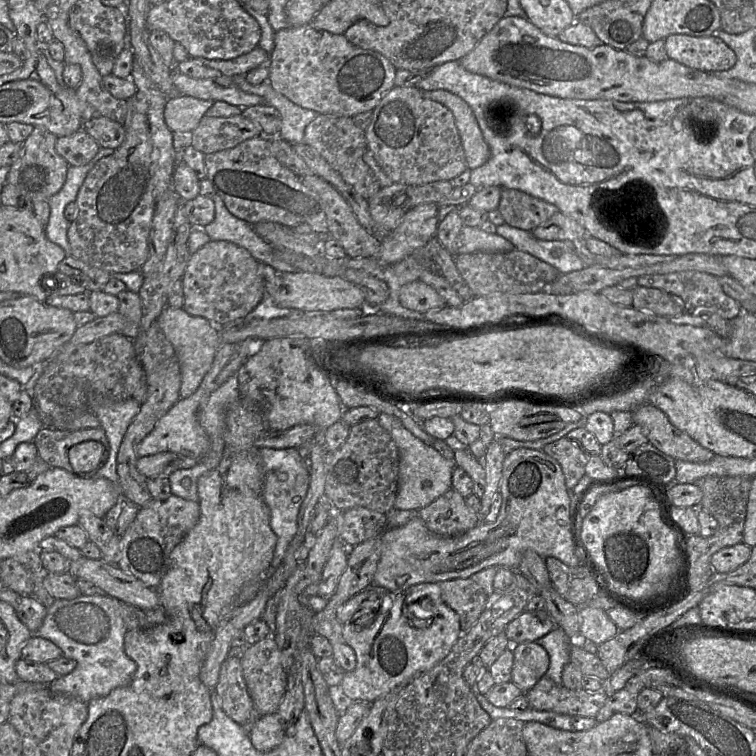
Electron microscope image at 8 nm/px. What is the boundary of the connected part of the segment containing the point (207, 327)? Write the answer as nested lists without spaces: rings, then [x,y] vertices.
[[[170,306],[161,312],[157,325],[174,347],[181,372],[180,396],[187,398],[196,392],[211,368],[215,353],[221,345],[220,329],[204,318],[191,316],[182,308]]]

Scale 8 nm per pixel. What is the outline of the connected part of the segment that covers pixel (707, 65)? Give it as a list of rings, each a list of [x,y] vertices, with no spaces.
[[[674,34],[665,38],[664,43],[668,59],[703,72],[729,70],[737,61],[734,51],[713,35]]]

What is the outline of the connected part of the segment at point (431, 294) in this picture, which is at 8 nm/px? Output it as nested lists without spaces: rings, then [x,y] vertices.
[[[421,280],[405,284],[400,290],[400,303],[404,308],[418,312],[447,305],[439,293]]]

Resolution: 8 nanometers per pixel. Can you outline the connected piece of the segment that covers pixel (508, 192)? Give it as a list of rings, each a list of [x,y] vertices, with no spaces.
[[[502,189],[497,211],[505,224],[526,231],[559,212],[555,205],[515,189]]]

